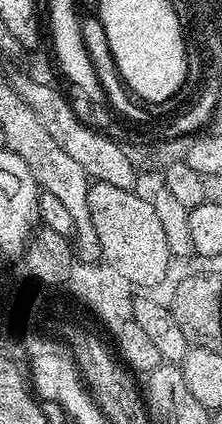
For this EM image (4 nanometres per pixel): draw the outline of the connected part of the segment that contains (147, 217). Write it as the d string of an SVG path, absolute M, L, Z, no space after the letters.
M91 182L88 213L92 217L92 225L96 225L96 237L100 237L101 258L105 266L135 288L154 287L169 273L172 254L151 200L146 197L141 199L136 192L134 189L116 189L116 185Z

